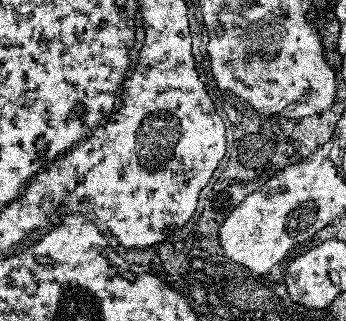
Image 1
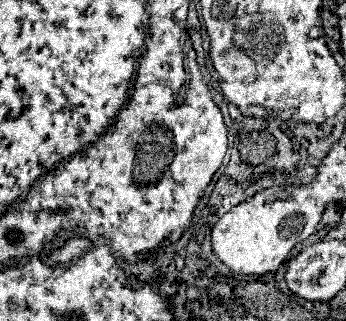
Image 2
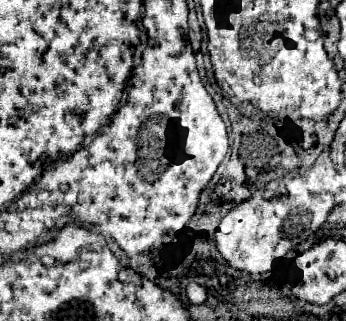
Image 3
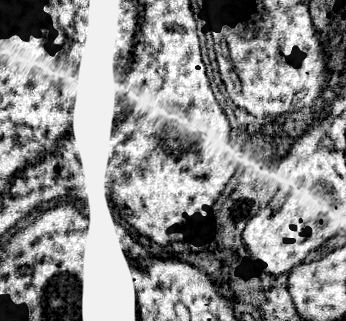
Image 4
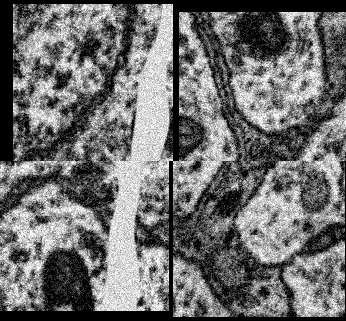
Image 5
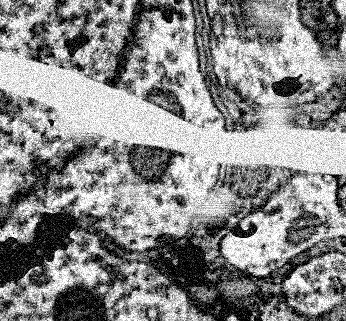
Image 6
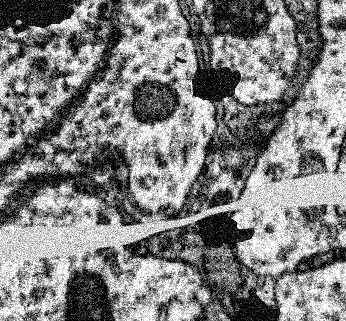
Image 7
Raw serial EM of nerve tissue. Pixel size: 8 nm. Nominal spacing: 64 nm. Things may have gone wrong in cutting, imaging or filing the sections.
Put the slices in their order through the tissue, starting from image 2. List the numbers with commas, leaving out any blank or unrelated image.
2, 3, 1, 6, 4, 5, 7

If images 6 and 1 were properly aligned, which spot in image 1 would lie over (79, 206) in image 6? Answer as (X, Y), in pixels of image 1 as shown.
(82, 189)

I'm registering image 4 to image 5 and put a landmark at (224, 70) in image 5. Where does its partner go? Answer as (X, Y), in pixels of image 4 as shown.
(212, 53)

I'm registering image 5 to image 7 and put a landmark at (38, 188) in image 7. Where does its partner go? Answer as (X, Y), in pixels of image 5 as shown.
(19, 185)

